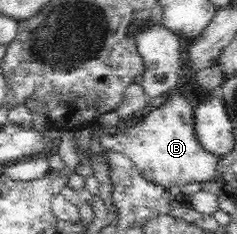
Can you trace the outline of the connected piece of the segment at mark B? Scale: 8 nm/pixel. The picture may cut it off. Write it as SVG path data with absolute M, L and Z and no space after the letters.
M169 92L169 97L160 107L147 112L140 121L129 128L123 127L116 134L102 134L100 143L105 151L113 151L126 155L135 164L136 169L147 182L161 185L165 188L183 187L189 183L203 183L217 181L219 174L219 157L214 153L209 153L202 148L194 130L194 109L189 104L190 101L179 92Z

